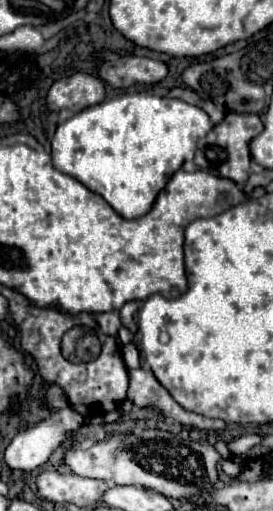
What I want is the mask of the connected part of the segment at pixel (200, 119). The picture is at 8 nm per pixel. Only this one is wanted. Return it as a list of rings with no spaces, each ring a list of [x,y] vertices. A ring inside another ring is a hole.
[[[142,92],[124,94],[104,104],[90,106],[70,120],[62,122],[52,138],[52,162],[56,170],[74,176],[86,188],[100,194],[122,218],[138,218],[152,208],[158,192],[166,186],[172,174],[182,168],[184,160],[194,156],[198,138],[206,136],[212,126],[214,124],[202,108],[192,106],[184,100],[158,98]]]

